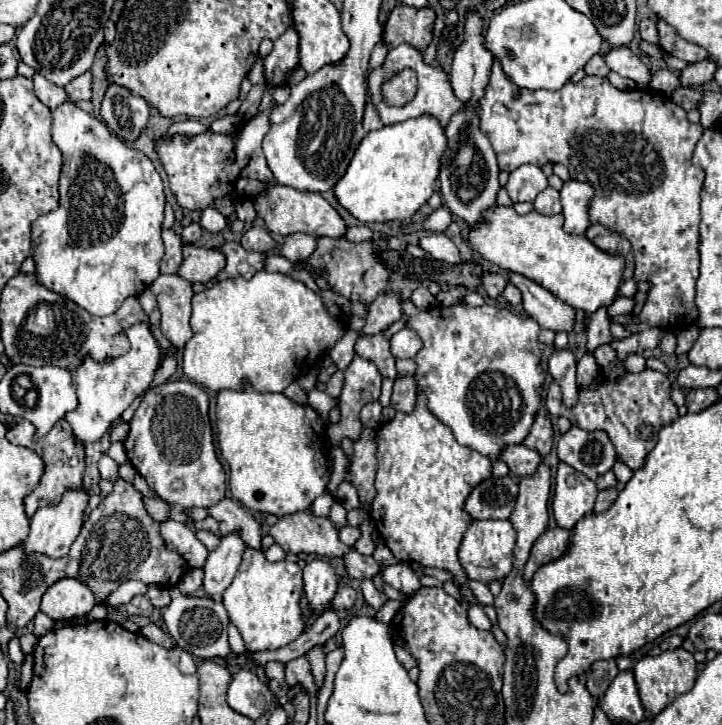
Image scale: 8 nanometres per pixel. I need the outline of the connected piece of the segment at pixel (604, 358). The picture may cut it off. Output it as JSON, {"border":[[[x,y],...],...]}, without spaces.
{"border":[[[605,344],[605,346],[599,346],[599,348],[595,350],[595,354],[593,354],[593,356],[595,356],[597,364],[605,368],[605,366],[609,366],[609,364],[617,358],[617,352],[615,352],[609,344]]]}

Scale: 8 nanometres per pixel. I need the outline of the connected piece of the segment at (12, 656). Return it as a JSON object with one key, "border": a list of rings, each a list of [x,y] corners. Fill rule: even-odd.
{"border":[[[13,638],[9,642],[9,659],[16,664],[22,664],[25,660],[25,654],[21,650],[21,644],[19,644],[19,638]]]}

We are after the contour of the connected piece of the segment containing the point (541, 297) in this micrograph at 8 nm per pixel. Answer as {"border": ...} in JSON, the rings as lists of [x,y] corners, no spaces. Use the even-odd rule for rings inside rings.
{"border":[[[507,272],[507,276],[509,276],[509,282],[515,288],[519,288],[523,294],[523,310],[533,320],[537,320],[541,328],[549,328],[553,332],[559,332],[559,330],[569,332],[573,328],[576,310],[571,306],[563,304],[557,296],[553,296],[533,280],[527,280],[525,276],[519,276],[515,272]]]}

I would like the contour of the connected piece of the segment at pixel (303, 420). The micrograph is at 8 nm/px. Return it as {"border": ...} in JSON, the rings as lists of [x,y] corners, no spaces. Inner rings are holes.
{"border":[[[253,388],[245,392],[221,390],[217,396],[217,438],[221,456],[229,462],[229,486],[233,496],[253,512],[287,516],[307,510],[317,496],[325,492],[329,482],[327,454],[323,452],[321,436],[315,428],[323,428],[319,414],[311,406],[295,404],[283,394],[259,394]]]}

